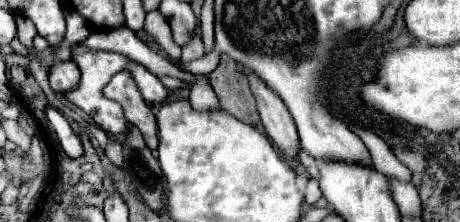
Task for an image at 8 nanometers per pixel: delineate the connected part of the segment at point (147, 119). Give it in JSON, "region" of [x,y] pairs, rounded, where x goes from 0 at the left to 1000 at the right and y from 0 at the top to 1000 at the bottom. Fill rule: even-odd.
{"region":[[[278,315],[257,324],[230,387],[226,432],[252,450],[270,486],[270,523],[283,559],[300,568],[313,640],[326,676],[339,676],[339,532],[313,441],[304,432],[304,405],[296,396],[296,369],[287,360],[287,333]]]}

